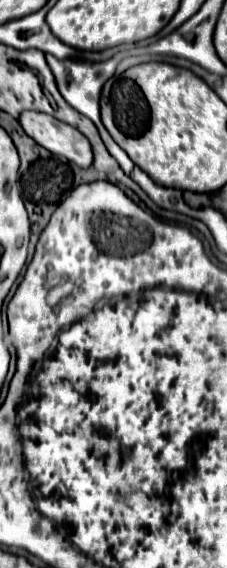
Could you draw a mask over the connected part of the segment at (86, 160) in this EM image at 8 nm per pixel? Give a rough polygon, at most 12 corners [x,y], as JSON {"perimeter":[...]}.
{"perimeter":[[42,112],[20,116],[24,132],[80,168],[94,164],[76,128]]}

